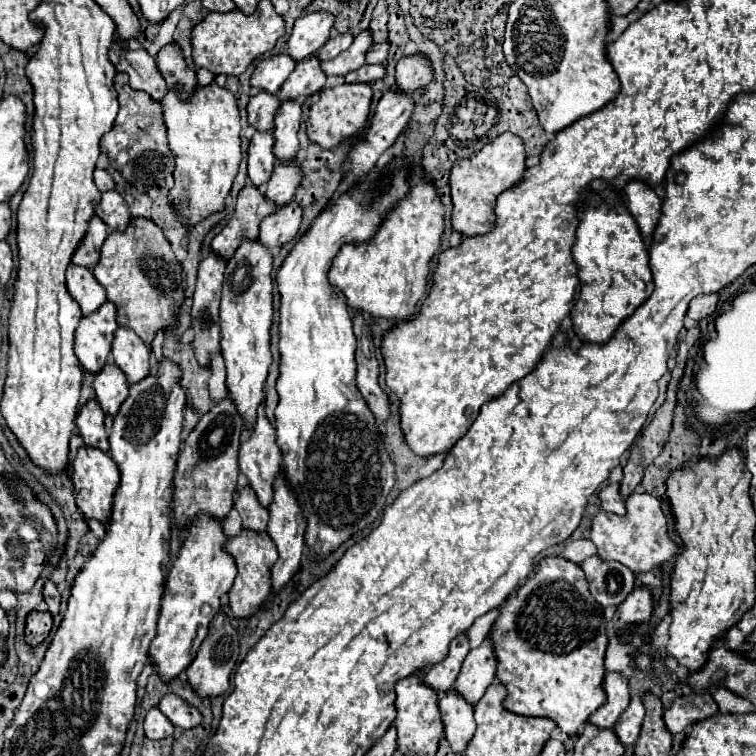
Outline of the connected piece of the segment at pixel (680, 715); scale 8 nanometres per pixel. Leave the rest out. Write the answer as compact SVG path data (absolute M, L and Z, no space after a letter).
M689 693L683 697L677 697L671 707L665 711L665 725L675 735L679 731L685 731L685 727L703 721L717 713L717 703L709 693Z

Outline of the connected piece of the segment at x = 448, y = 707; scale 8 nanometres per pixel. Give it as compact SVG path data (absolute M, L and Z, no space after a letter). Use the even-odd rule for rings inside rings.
M451 689L439 697L439 711L445 725L445 739L449 741L453 753L461 755L475 733L473 707Z

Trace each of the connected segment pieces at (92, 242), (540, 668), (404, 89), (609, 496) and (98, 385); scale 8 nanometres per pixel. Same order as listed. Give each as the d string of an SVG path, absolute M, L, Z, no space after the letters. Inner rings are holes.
M93 217L83 243L77 247L77 251L73 255L73 265L93 269L97 265L99 249L101 249L105 239L107 239L107 225L99 217Z
M545 557L539 561L537 573L531 575L515 593L511 593L511 597L505 601L505 605L499 611L499 617L495 619L491 631L489 631L489 639L493 641L493 651L495 651L495 659L497 659L497 673L495 677L505 685L507 689L507 697L503 701L503 707L511 713L517 715L525 715L525 717L549 717L557 723L557 727L565 733L565 735L575 735L589 719L589 715L593 711L597 711L603 703L605 703L605 691L603 691L603 659L605 659L605 649L607 649L607 625L603 619L603 609L601 605L597 605L597 601L593 601L593 595L589 593L589 583L583 575L583 569L563 557Z
M409 55L401 57L397 67L395 67L395 91L401 93L413 93L419 87L425 87L433 79L429 61L425 57Z
M609 483L599 491L599 501L603 511L593 515L589 539L595 543L597 555L603 561L619 561L637 575L643 571L651 571L653 567L659 567L663 561L671 559L677 553L679 545L673 543L667 535L667 519L659 507L657 497L649 493L633 493L623 503L619 495L619 485ZM617 515L625 515L625 517L617 517Z
M109 363L101 373L95 375L95 391L97 391L97 401L101 403L105 415L115 417L121 403L129 395L129 385L125 381L125 375L117 369L117 365Z

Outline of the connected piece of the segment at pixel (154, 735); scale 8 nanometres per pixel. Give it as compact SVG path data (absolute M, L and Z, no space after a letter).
M153 707L145 715L143 729L145 729L145 737L147 739L165 739L165 737L171 737L173 731L175 731L173 723L157 707Z

